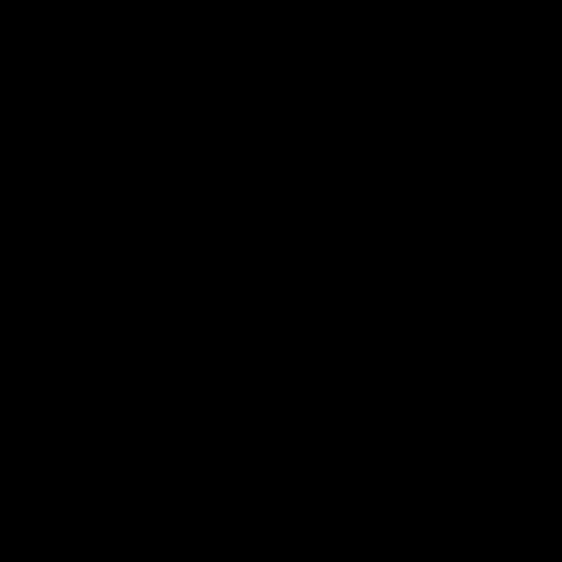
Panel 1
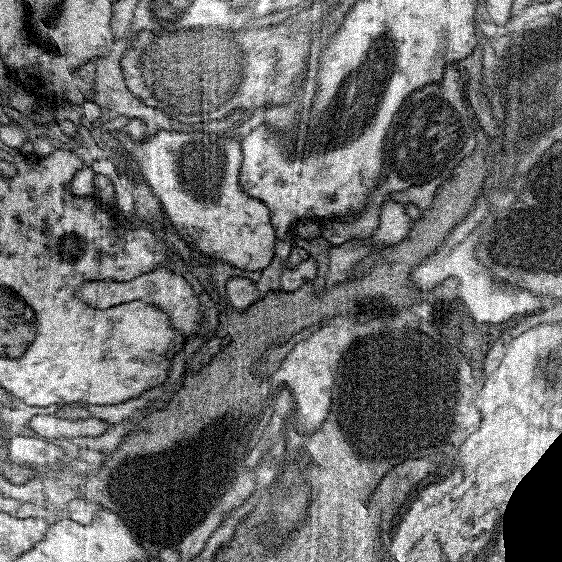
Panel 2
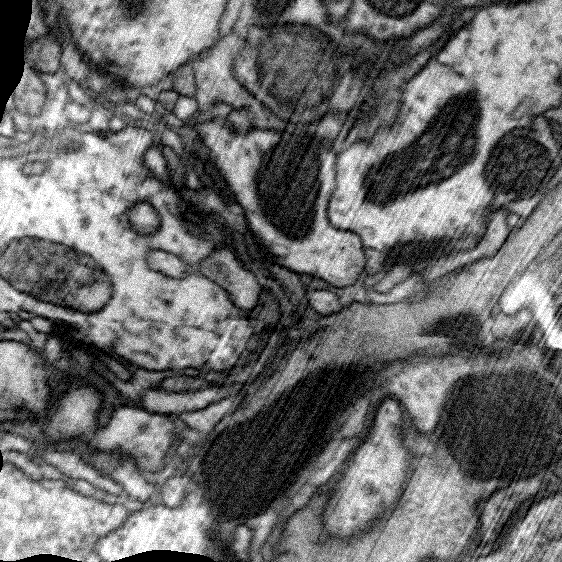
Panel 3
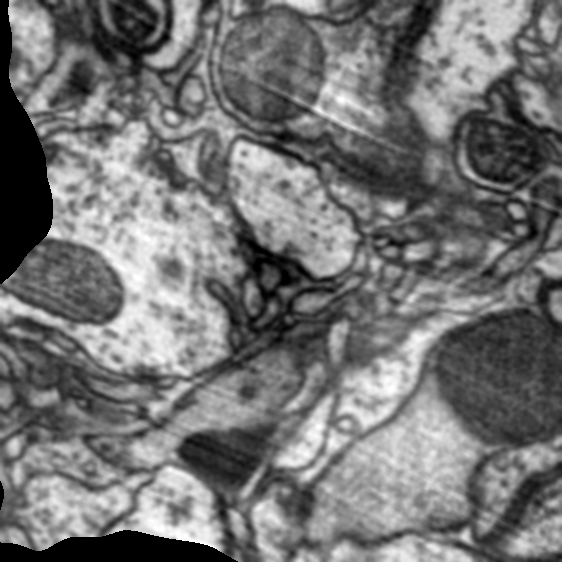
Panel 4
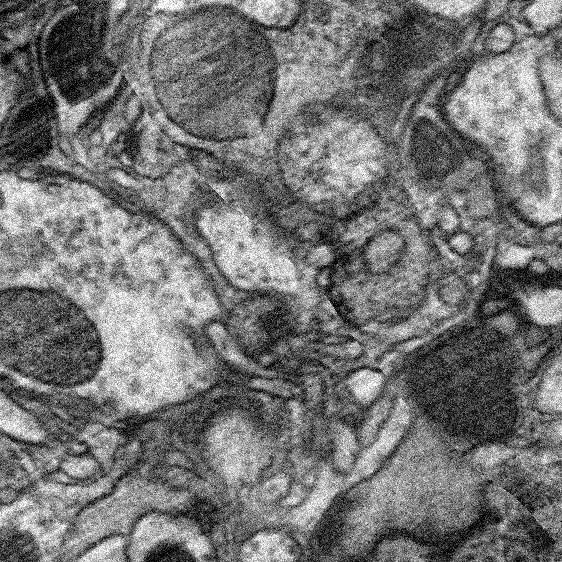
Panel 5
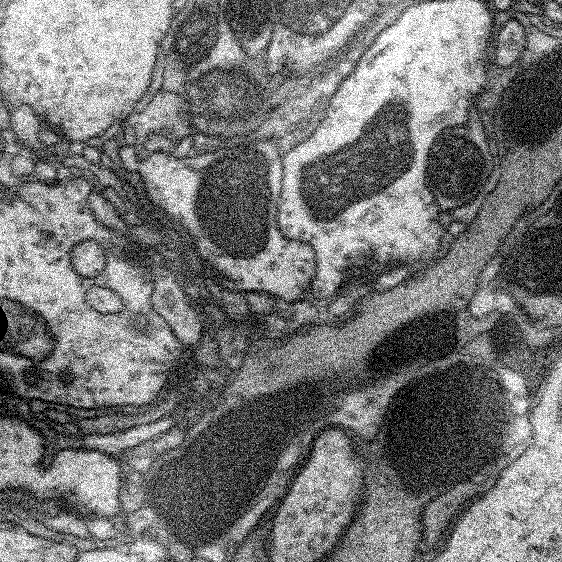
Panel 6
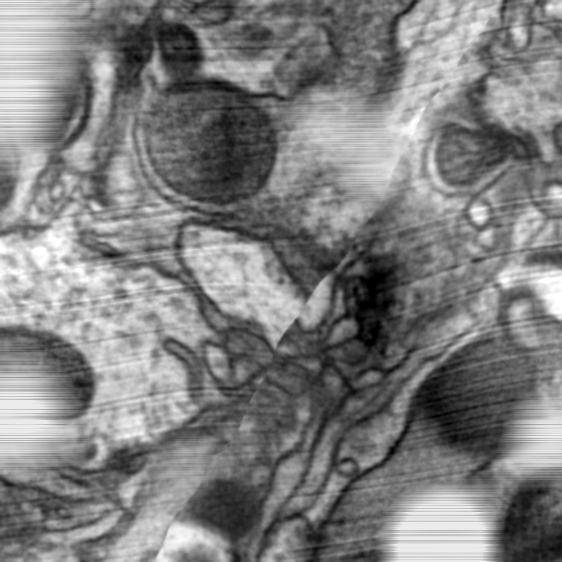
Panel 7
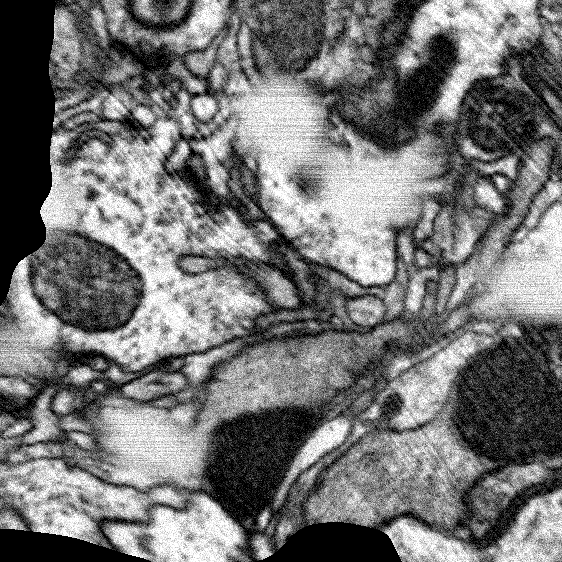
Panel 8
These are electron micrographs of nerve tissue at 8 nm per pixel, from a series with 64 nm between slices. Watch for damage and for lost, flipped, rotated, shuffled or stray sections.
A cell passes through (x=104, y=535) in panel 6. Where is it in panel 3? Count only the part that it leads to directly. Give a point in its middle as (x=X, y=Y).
(x=126, y=473)

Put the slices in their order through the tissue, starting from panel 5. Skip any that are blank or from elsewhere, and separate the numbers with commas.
5, 7, 4, 8, 2, 3, 6

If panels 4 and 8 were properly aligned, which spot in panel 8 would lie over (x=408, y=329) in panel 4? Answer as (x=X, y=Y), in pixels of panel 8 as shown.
(x=444, y=353)

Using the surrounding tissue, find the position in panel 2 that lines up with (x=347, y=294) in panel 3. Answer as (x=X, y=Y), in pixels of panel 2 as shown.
(x=260, y=278)

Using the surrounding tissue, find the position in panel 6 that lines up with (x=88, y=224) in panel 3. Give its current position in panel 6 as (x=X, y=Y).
(x=32, y=269)

